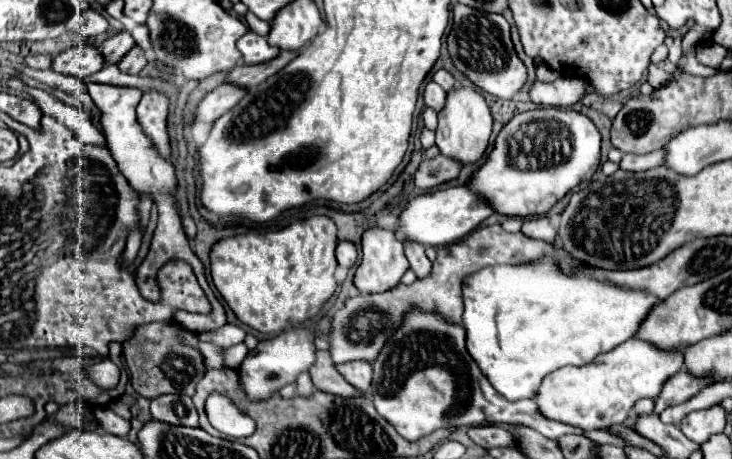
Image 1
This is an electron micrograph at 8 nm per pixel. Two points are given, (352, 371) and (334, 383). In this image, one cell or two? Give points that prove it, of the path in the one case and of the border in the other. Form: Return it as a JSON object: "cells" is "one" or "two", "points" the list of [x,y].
{"cells":"two","points":[[337,365],[338,372],[347,380],[347,383],[355,386],[361,392],[361,395]]}

